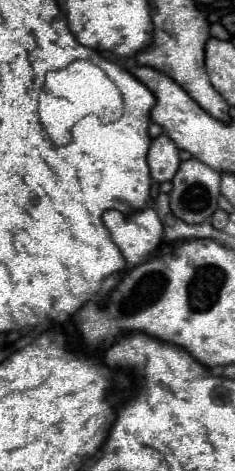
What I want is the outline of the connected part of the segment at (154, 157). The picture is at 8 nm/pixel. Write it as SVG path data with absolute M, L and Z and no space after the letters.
M160 134L158 138L154 138L148 150L150 176L156 182L172 180L174 172L178 170L178 164L180 164L180 156L174 142L166 134Z

